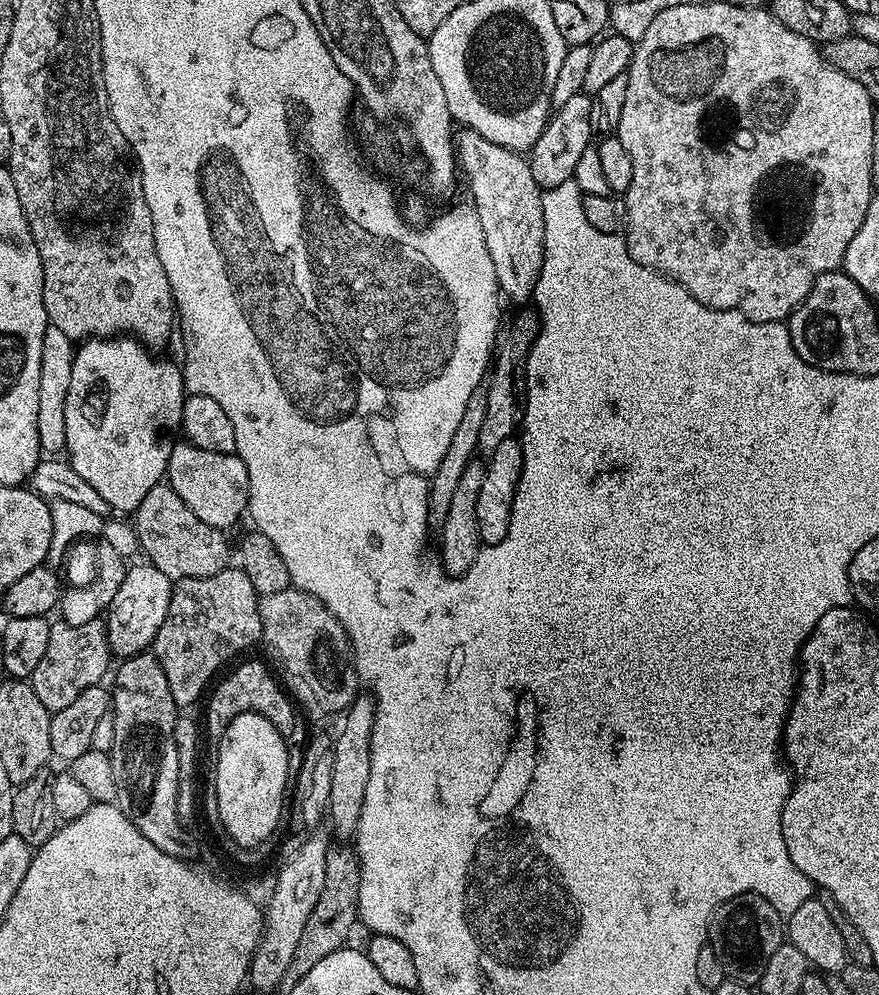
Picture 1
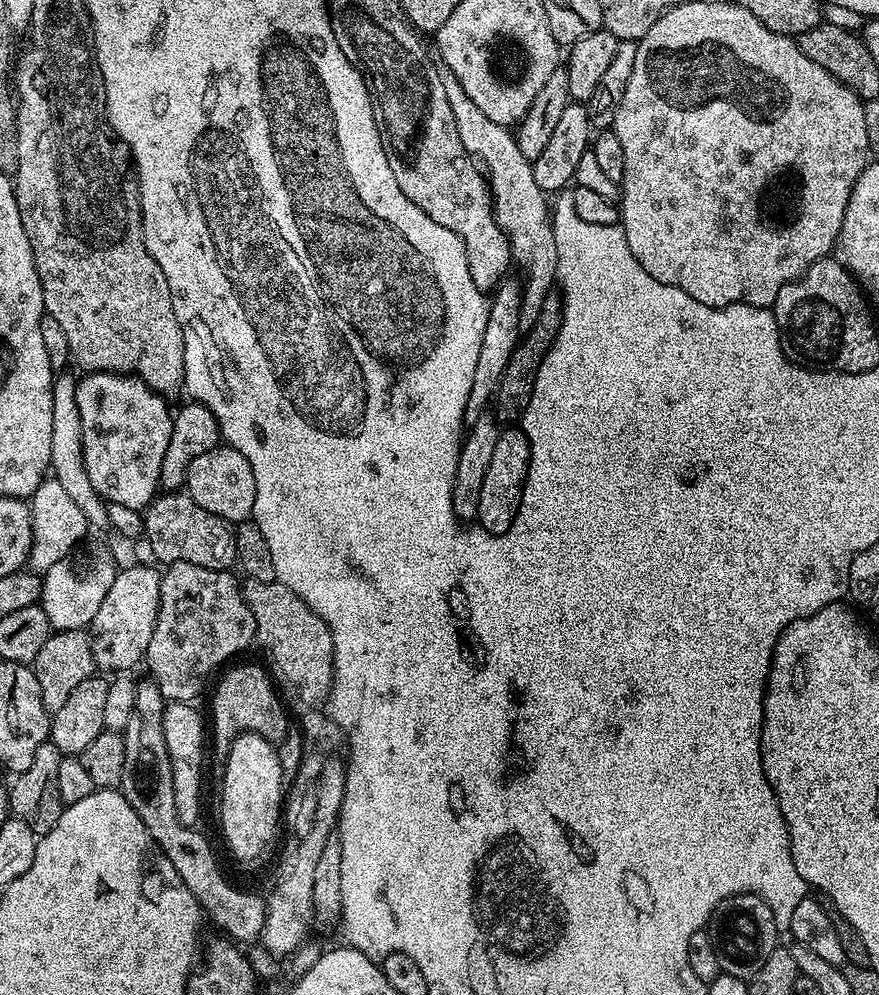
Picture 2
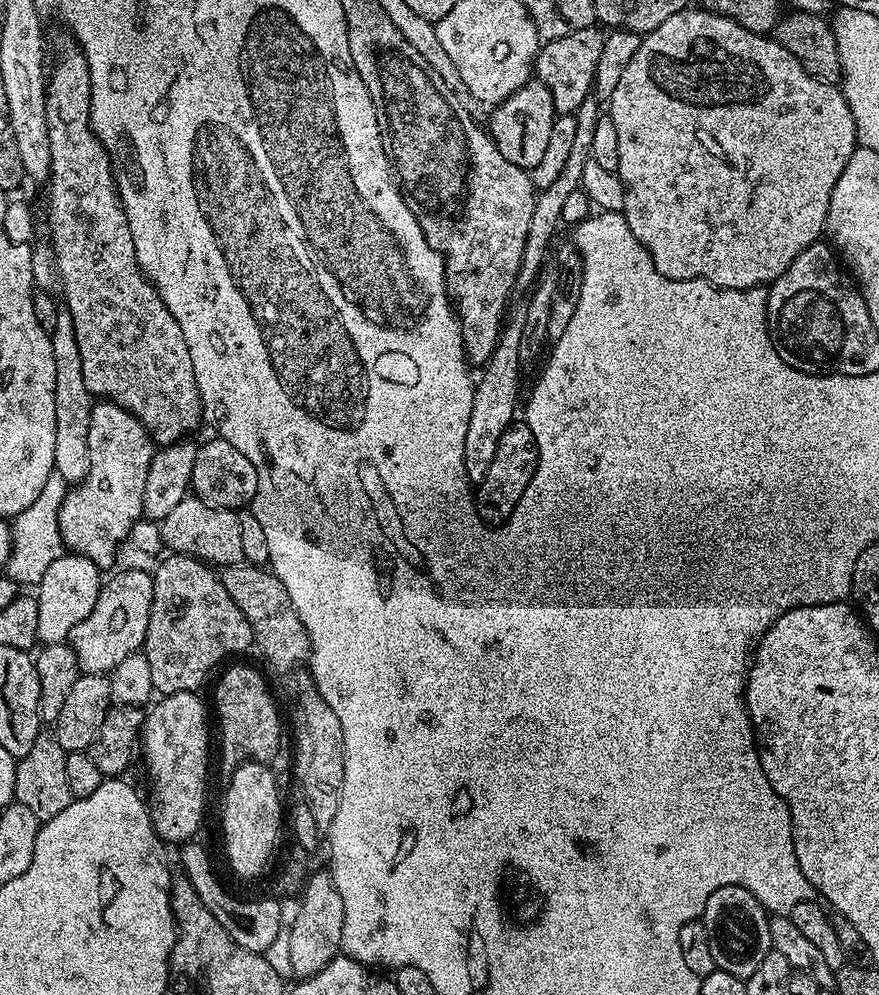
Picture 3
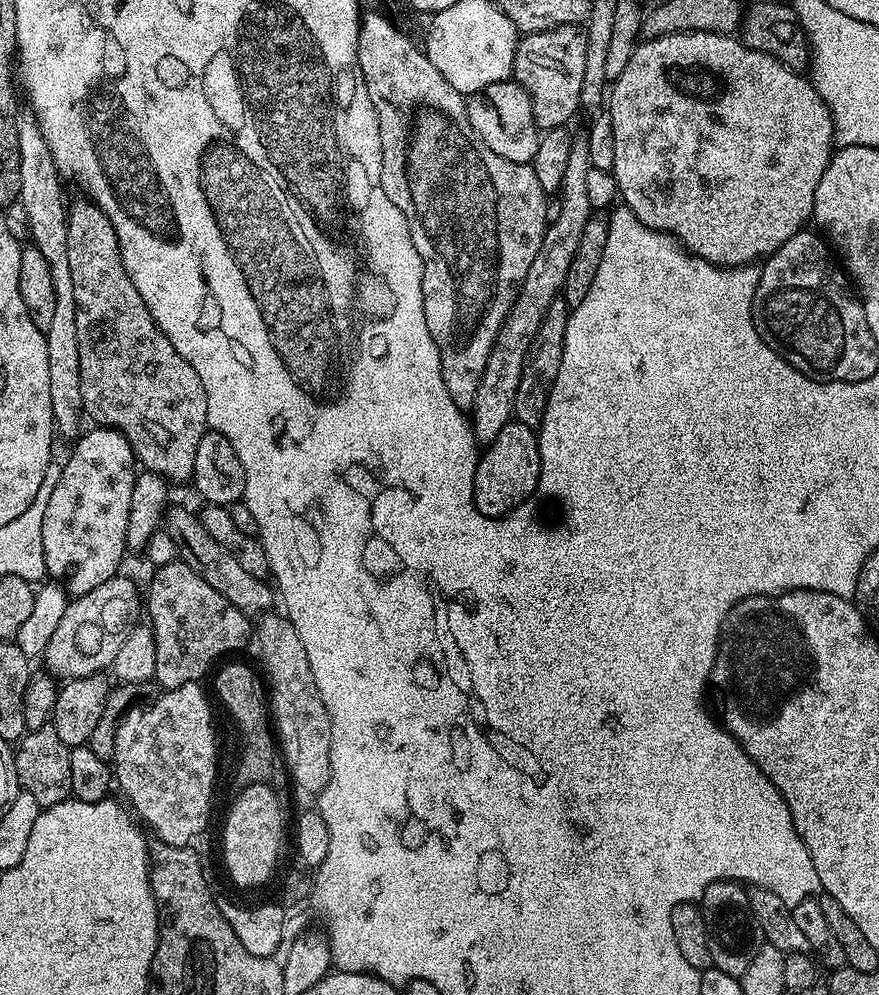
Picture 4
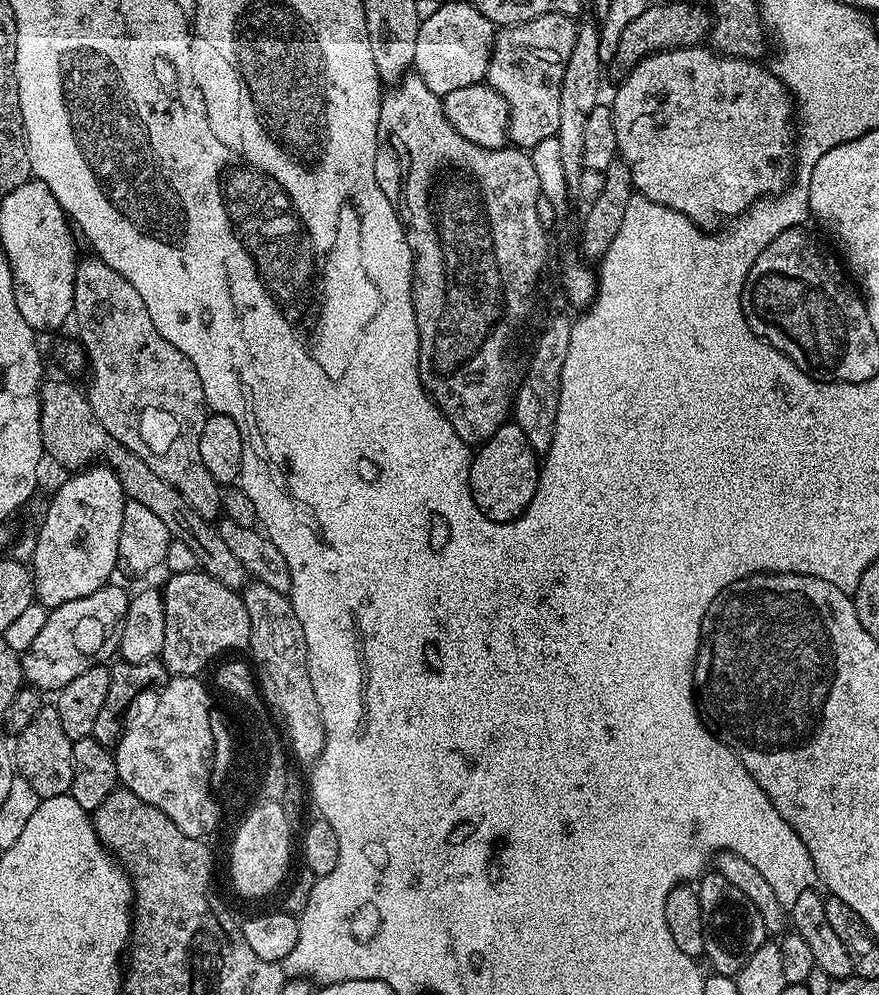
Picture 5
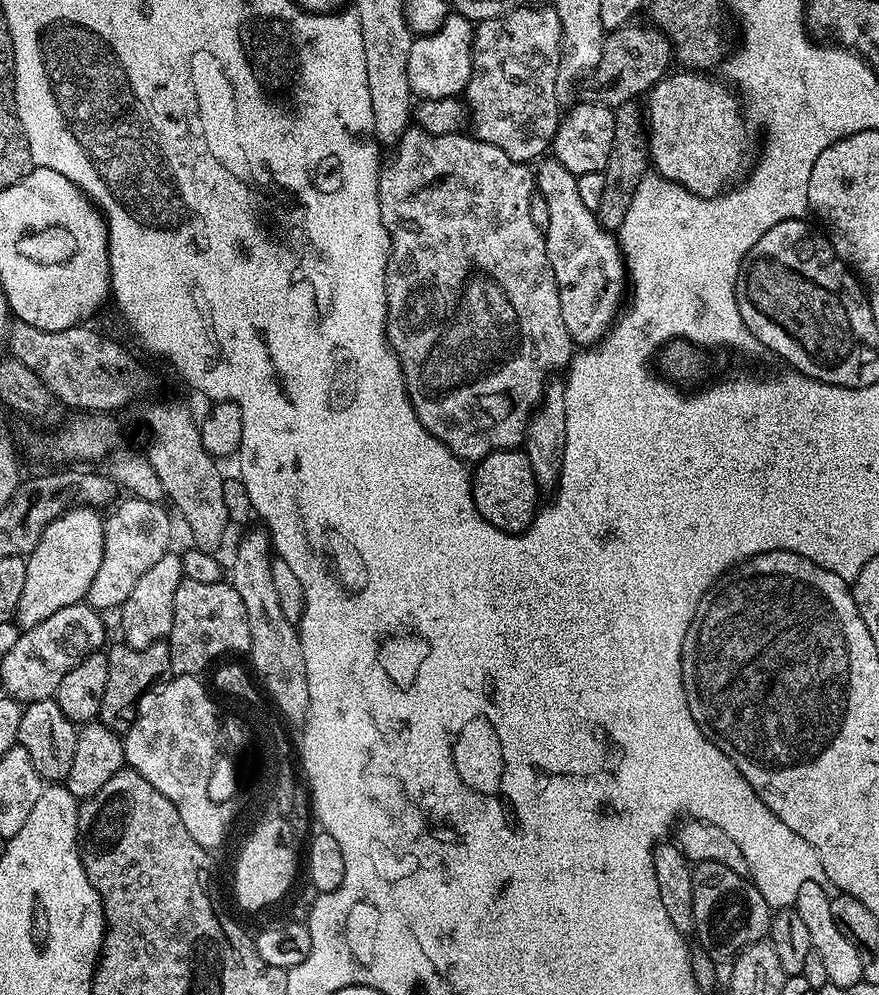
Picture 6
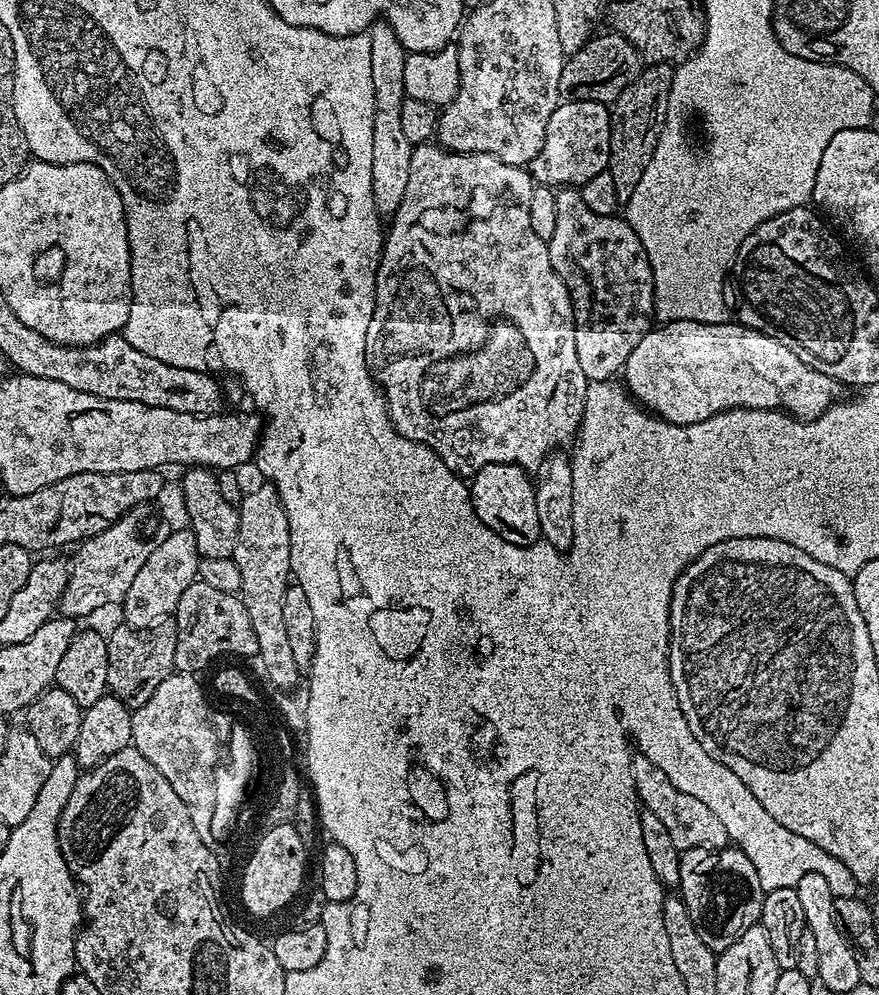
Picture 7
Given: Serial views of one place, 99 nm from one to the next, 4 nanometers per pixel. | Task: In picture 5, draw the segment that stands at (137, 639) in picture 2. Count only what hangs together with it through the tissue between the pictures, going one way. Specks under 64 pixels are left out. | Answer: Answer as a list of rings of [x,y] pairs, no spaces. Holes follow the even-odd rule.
[[[112,587],[99,588],[94,594],[86,594],[86,598],[74,598],[74,602],[49,611],[44,627],[20,656],[23,679],[31,687],[44,694],[55,694],[74,682],[78,674],[86,674],[95,664],[104,664],[117,655],[130,596]]]

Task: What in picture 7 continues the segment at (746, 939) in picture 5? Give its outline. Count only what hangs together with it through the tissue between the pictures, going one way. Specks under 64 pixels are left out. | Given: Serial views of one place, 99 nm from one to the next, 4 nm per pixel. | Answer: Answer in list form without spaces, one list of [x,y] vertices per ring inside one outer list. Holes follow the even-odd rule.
[[[739,846],[708,850],[686,850],[680,854],[680,886],[678,895],[683,900],[702,942],[719,953],[730,946],[750,926],[760,923],[766,886],[758,882],[754,862]]]

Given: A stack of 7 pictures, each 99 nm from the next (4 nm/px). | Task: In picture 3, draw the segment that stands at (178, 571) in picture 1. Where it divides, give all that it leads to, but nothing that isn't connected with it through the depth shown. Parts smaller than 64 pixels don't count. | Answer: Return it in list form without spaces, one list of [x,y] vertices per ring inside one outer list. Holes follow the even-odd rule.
[[[189,494],[164,520],[159,521],[164,547],[169,553],[195,556],[212,566],[231,566],[245,563],[242,541],[238,534],[238,518],[231,508],[215,508]]]

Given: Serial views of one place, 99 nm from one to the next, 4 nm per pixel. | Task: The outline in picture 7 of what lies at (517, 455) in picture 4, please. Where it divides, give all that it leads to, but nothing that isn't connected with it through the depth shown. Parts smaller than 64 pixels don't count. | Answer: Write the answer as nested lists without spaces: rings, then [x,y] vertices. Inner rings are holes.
[[[491,464],[482,466],[470,480],[470,506],[476,512],[476,518],[485,529],[494,534],[505,544],[514,546],[530,546],[541,539],[538,526],[538,502],[533,477],[517,464]]]

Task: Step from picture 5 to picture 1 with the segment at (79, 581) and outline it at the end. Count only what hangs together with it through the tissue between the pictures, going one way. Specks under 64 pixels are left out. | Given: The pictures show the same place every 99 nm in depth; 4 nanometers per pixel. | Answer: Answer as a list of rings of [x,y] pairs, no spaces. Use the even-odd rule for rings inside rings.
[[[89,338],[76,350],[74,374],[70,374],[70,390],[66,394],[66,459],[74,466],[74,470],[78,470],[78,474],[82,474],[82,478],[86,478],[86,482],[90,482],[90,486],[94,486],[94,490],[98,490],[98,494],[102,494],[102,498],[106,498],[106,502],[110,502],[113,510],[135,510],[142,498],[146,498],[147,492],[154,490],[154,486],[165,479],[174,443],[172,435],[175,432],[177,435],[182,428],[180,419],[186,399],[183,371],[179,367],[175,368],[170,361],[159,360],[156,356],[159,355],[153,354],[135,338]]]

